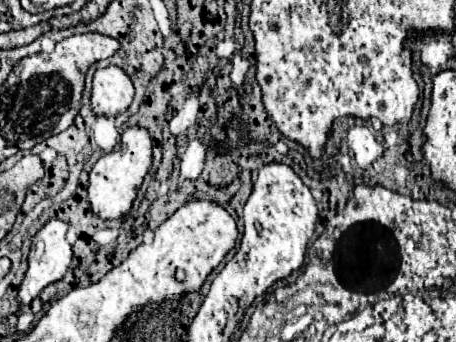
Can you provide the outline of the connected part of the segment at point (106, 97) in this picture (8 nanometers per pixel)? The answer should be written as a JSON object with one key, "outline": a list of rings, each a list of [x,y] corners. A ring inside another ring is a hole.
{"outline":[[[118,66],[96,70],[92,82],[92,112],[100,116],[118,116],[132,104],[134,86],[128,74]]]}

